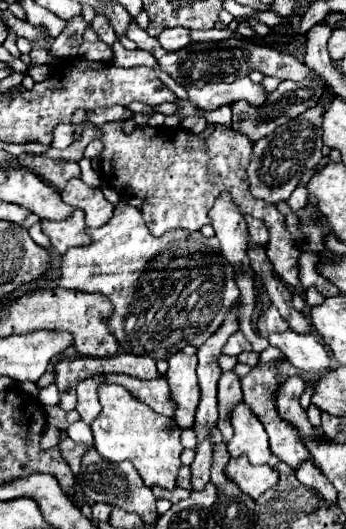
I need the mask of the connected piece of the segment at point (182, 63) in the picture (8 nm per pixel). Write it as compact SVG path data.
M130 20L126 36L130 40L134 40L138 48L154 54L156 60L160 62L158 66L162 72L170 74L174 80L180 76L182 80L176 80L176 82L182 84L184 88L196 88L206 82L232 82L238 76L248 76L252 70L260 70L266 76L276 76L280 80L294 80L294 82L304 80L312 72L306 64L298 62L294 56L266 48L266 46L252 44L250 40L244 40L244 38L228 38L228 40L220 40L220 42L200 42L200 44L190 44L176 52L166 52L158 44L158 40L152 38L146 30L138 28L138 24L134 20Z

